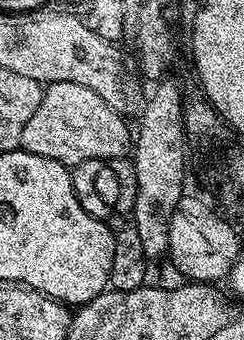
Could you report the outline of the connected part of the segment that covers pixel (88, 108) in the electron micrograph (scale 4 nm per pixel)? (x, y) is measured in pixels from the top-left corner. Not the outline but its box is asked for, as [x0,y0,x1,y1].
[21,83,134,167]

